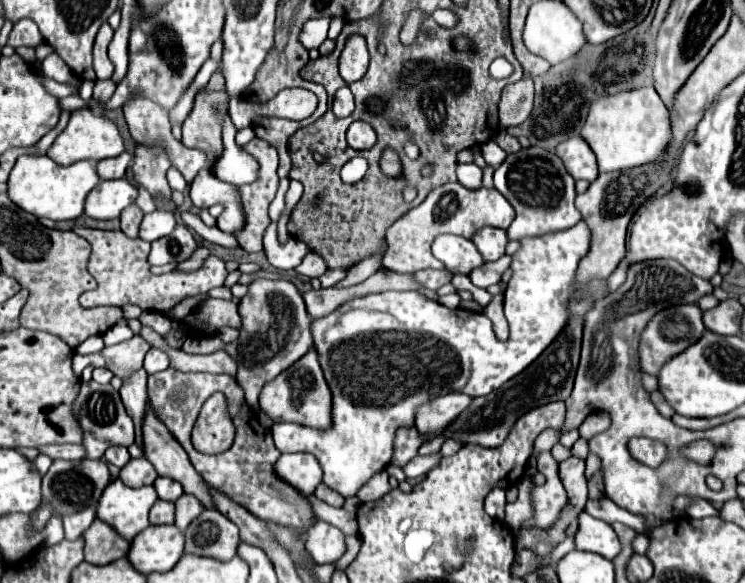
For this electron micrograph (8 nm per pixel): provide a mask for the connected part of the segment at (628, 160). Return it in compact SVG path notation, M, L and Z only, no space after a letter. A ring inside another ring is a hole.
M654 87L622 91L600 97L592 103L588 119L582 127L582 137L598 159L598 171L622 171L638 165L656 165L666 161L670 147L670 115Z

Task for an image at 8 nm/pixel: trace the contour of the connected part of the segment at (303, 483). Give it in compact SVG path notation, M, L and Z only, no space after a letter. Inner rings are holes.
M310 453L282 455L278 459L276 473L298 491L302 491L306 497L314 495L316 487L322 483L322 467L318 465L318 459Z

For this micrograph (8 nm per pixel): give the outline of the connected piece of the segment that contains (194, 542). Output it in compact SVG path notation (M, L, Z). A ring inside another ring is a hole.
M206 509L184 533L186 553L198 553L220 561L230 561L236 555L240 533L238 527L222 517L216 509Z

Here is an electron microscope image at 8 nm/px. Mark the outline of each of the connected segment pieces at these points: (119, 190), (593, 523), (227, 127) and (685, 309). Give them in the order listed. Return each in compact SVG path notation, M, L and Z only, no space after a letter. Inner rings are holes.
M128 179L100 181L86 197L84 213L92 219L116 219L138 197L138 189Z
M582 511L578 517L576 549L592 551L606 559L614 559L622 551L622 545L620 545L620 539L616 537L614 529L608 523L594 519L586 511Z
M230 117L224 119L224 153L214 165L214 175L228 183L254 183L258 179L258 163L250 159L250 153L244 151L244 147L236 145L234 141L236 127L232 125Z
M696 303L668 307L662 313L658 313L642 331L642 339L640 339L640 367L642 367L642 371L656 377L660 373L662 365L666 365L666 361L670 361L670 357L676 357L678 353L688 349L688 345L692 345L694 341L698 341L702 337L702 331L704 331L702 311Z

